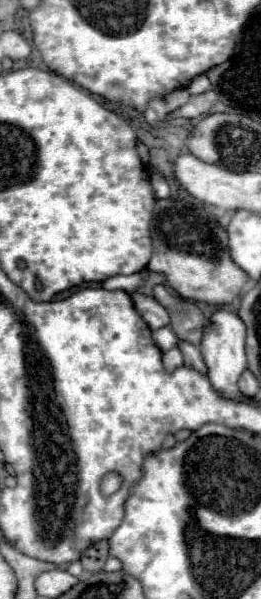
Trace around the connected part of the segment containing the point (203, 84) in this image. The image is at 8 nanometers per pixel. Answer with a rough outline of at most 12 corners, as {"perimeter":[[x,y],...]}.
{"perimeter":[[197,75],[189,83],[191,95],[201,95],[211,89],[207,75]]}

